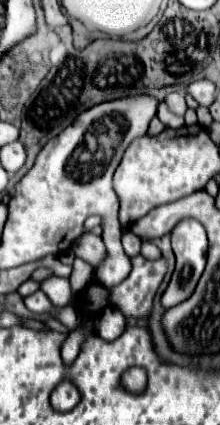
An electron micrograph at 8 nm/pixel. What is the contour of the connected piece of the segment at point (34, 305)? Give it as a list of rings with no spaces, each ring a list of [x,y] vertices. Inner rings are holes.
[[[36,291],[26,297],[26,307],[32,313],[50,313],[50,299],[46,297],[46,293]]]

